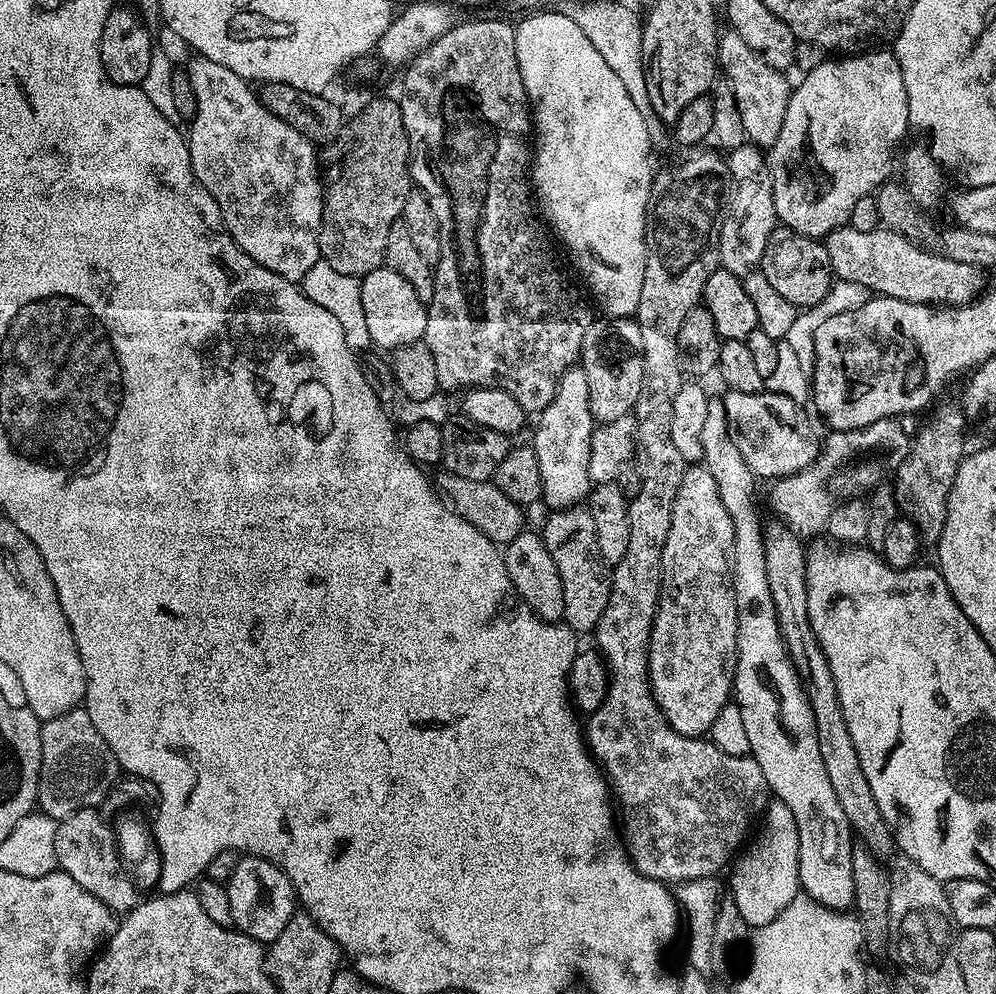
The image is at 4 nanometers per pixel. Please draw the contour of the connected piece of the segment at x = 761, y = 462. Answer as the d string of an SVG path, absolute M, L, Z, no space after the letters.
M725 391L722 399L726 410L726 426L734 446L738 446L746 466L757 478L775 481L810 466L820 453L821 437L804 408L784 392L733 392Z

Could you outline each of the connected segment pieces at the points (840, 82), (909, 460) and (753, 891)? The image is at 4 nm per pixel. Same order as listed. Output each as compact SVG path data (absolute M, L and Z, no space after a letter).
M869 50L859 54L848 54L843 58L825 58L822 66L814 66L814 70L803 73L799 77L800 85L791 89L786 106L786 114L782 118L782 130L778 130L778 138L772 147L767 149L766 159L768 169L774 182L774 210L776 219L785 228L797 232L802 236L823 238L830 235L835 228L842 228L848 224L850 210L855 204L867 196L873 195L881 184L889 179L892 172L892 148L900 144L900 139L910 132L908 122L908 99L906 98L906 82L902 82L902 66L898 66L895 51L880 52L884 50Z
M957 407L938 409L925 424L921 423L917 427L912 448L894 473L897 509L902 513L903 519L920 531L920 539L925 545L936 546L940 542L946 522L948 495L966 455L964 423L966 417Z
M775 798L769 799L759 824L760 833L756 837L753 835L752 845L750 840L735 857L730 868L732 877L728 880L732 887L730 899L752 930L766 926L766 922L774 922L774 918L778 918L778 914L782 914L802 892L798 874L798 825L794 823L794 814L790 814L790 806Z

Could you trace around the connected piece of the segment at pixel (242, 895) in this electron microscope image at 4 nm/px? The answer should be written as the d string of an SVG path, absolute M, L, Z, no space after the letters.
M245 855L241 858L238 870L234 870L226 887L230 894L233 925L250 938L261 942L271 942L278 938L278 934L282 934L286 922L290 922L293 912L298 908L296 891L284 871L260 856Z

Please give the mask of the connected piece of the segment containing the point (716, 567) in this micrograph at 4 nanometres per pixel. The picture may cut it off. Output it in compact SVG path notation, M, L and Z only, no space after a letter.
M689 463L684 469L682 486L678 486L678 494L674 494L670 534L666 534L666 546L662 546L660 604L656 607L648 643L648 681L652 683L652 697L669 726L683 736L707 737L714 718L718 718L722 706L729 704L734 696L738 610L732 589L733 550L734 522L730 522L730 514L726 506L722 506L718 482L714 482L703 463Z

